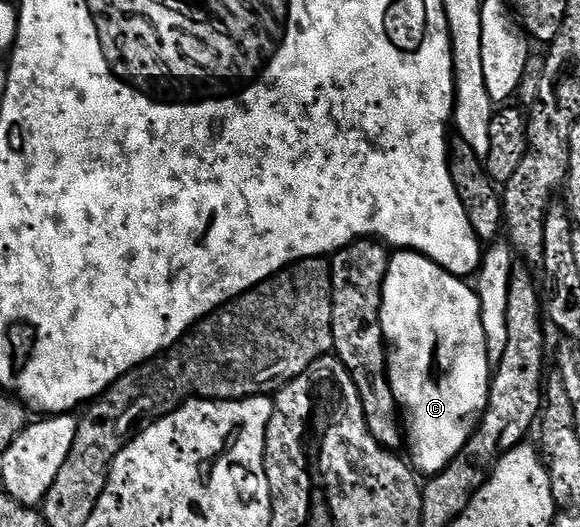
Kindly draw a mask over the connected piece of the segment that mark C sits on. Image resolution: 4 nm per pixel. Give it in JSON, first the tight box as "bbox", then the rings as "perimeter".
{"bbox":[380,249,494,477],"perimeter":[[[400,249],[388,260],[386,281],[382,293],[382,309],[380,310],[382,333],[384,334],[388,357],[388,380],[402,416],[402,431],[406,436],[406,447],[408,443],[408,451],[412,454],[412,459],[410,458],[411,466],[424,477],[437,475],[439,471],[446,469],[446,465],[450,465],[460,456],[460,451],[468,444],[468,440],[471,439],[473,431],[476,430],[479,424],[481,415],[488,407],[488,389],[492,385],[494,367],[488,358],[488,350],[486,349],[486,333],[482,329],[482,317],[480,316],[480,298],[469,284],[467,287],[464,283],[467,282],[461,276],[450,274],[446,268],[440,267],[434,261],[423,258],[417,251]]]}

